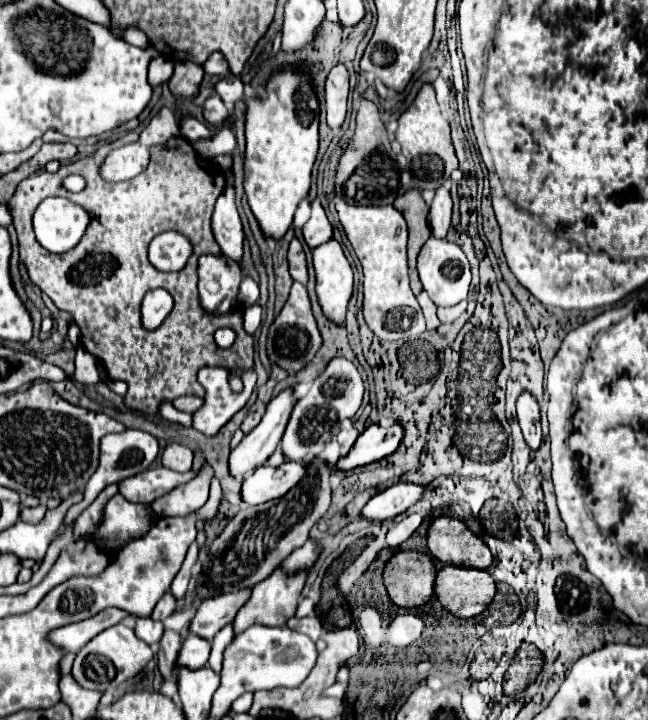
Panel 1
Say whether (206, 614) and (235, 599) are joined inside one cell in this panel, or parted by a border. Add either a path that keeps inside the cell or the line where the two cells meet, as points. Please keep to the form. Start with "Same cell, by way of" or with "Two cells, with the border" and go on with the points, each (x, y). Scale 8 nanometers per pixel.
Same cell, by way of (221, 608)

